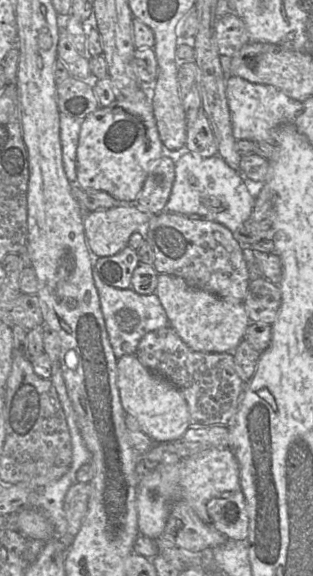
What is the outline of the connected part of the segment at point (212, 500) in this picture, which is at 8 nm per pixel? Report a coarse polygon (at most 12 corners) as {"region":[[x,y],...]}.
{"region":[[229,447],[158,466],[137,489],[139,535],[160,538],[174,500],[246,543]]}

